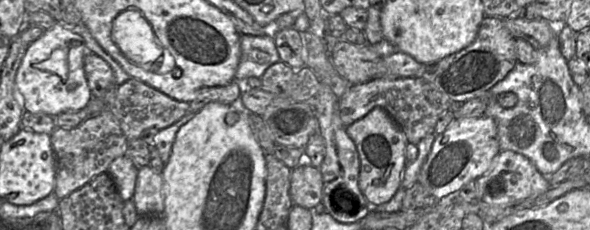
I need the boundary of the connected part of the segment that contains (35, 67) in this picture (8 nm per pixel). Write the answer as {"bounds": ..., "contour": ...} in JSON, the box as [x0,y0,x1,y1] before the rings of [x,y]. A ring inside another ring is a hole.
{"bounds":[16,24,92,117],"contour":[[[55,24],[32,42],[16,74],[16,85],[23,97],[25,111],[45,113],[52,117],[84,109],[92,98],[84,70],[87,48],[84,39],[73,28]]]}

